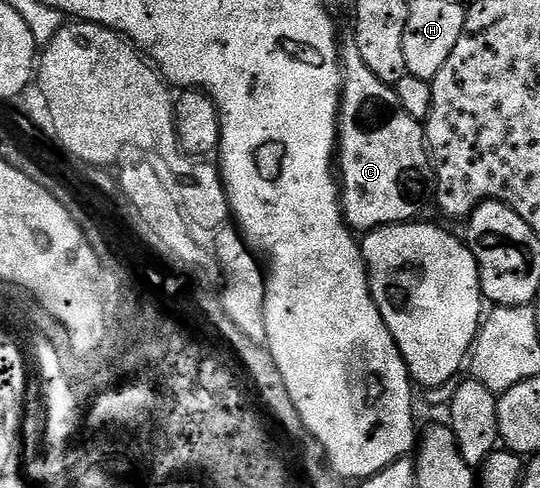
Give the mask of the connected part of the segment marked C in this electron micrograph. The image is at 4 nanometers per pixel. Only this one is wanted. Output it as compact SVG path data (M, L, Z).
M348 37L348 40L343 40L342 46L340 48L340 62L342 64L342 70L344 72L344 90L340 93L340 121L338 124L338 182L340 185L340 208L344 211L344 221L348 224L349 227L352 228L353 232L356 233L377 231L379 227L389 227L390 225L394 225L395 223L411 223L417 218L417 216L419 216L416 214L418 214L419 211L427 205L427 203L430 203L430 200L434 195L434 188L436 186L436 174L434 174L434 172L432 171L432 156L428 153L428 140L424 137L424 123L419 119L410 117L410 113L406 113L406 109L402 109L400 107L400 102L398 101L398 97L396 96L395 86L383 83L382 81L378 81L378 77L374 77L373 71L370 70L370 65L366 65L366 61L362 61L362 53L358 53L358 45L356 44L355 38Z

